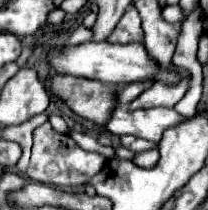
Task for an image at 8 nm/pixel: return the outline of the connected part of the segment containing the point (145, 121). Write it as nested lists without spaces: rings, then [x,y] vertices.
[[[115,107],[111,121],[105,125],[113,135],[135,135],[151,143],[159,143],[163,131],[175,123],[185,121],[175,109],[145,109],[145,111],[123,111]]]

